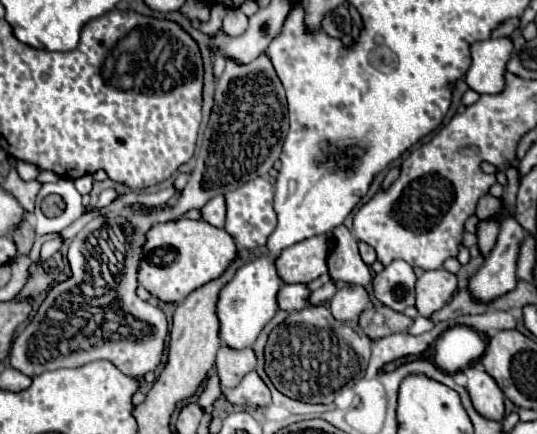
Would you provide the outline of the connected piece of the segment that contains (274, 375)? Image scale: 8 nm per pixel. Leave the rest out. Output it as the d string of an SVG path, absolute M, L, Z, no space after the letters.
M343 286L329 300L331 312L323 304L291 312L285 322L271 330L265 346L265 374L273 386L299 402L331 404L345 386L361 380L369 364L371 340L353 330L347 320L355 320L367 306L369 294L363 286Z

